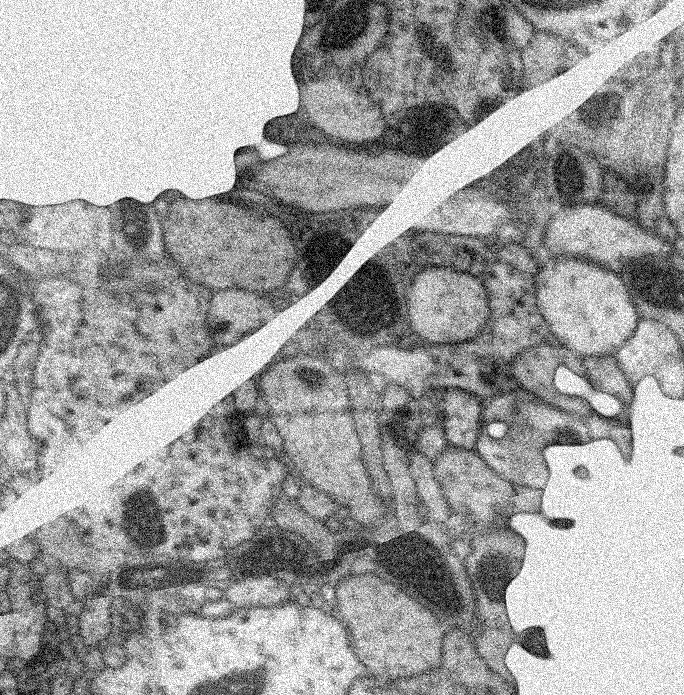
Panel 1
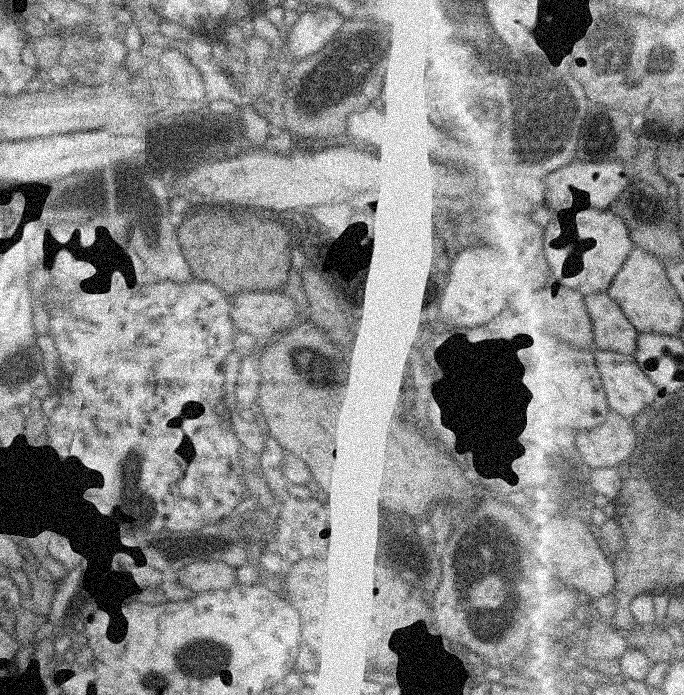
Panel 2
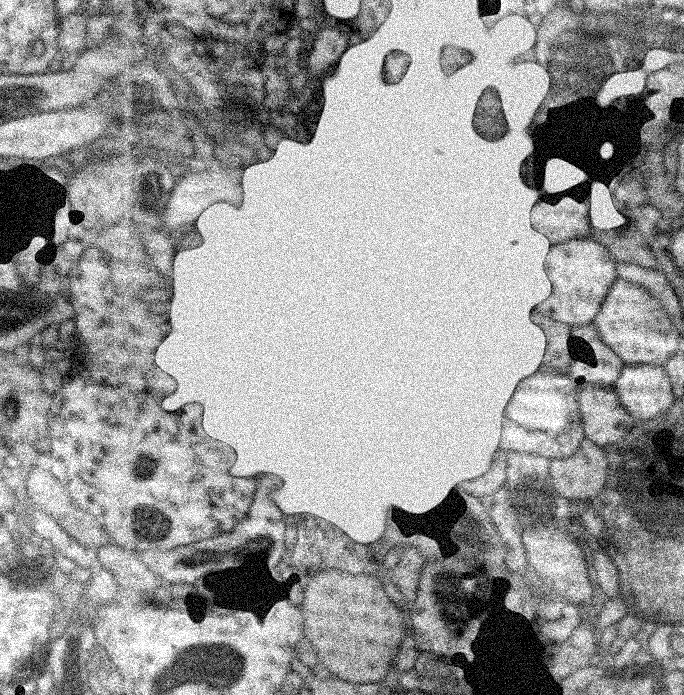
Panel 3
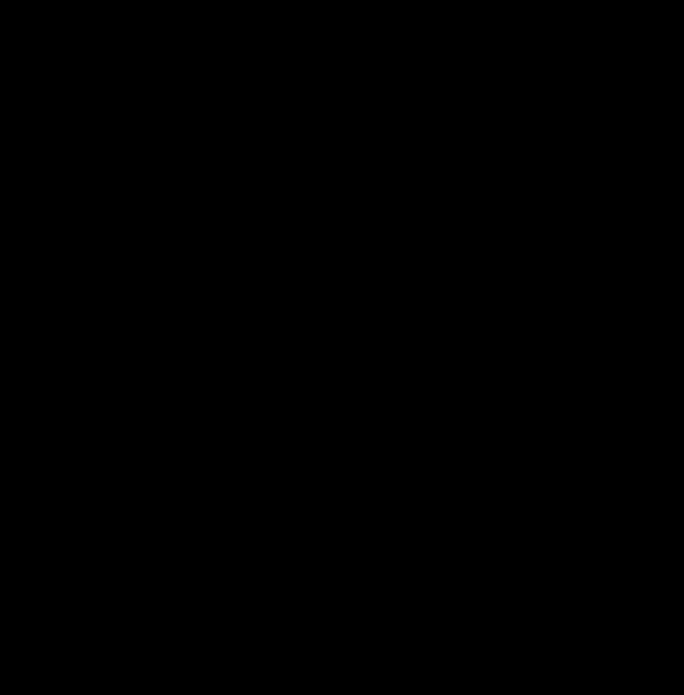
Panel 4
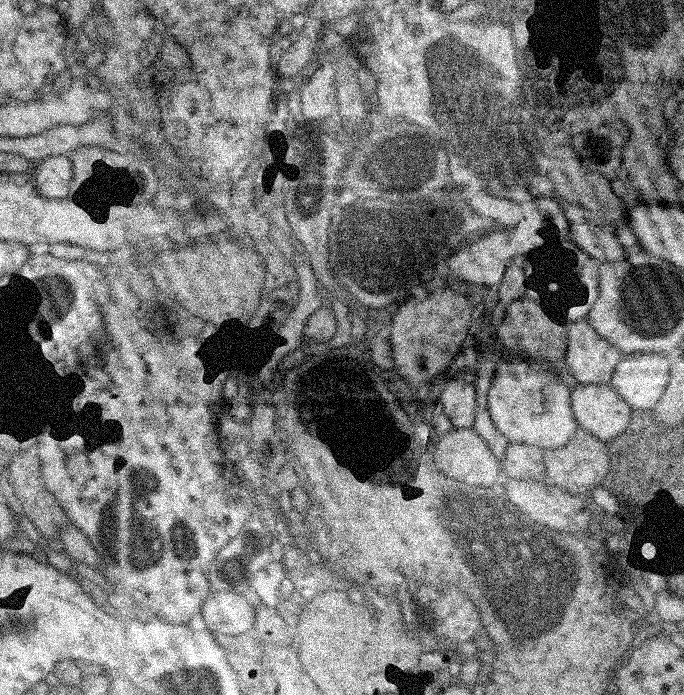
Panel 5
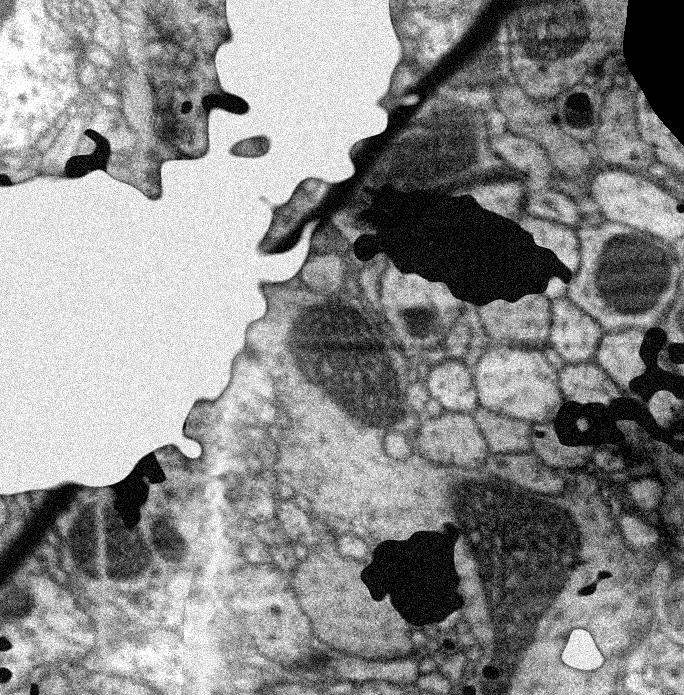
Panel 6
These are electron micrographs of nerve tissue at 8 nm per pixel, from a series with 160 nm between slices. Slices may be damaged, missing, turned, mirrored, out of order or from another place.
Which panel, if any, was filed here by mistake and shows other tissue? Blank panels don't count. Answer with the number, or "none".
none

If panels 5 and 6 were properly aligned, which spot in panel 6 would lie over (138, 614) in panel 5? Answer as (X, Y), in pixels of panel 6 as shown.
(119, 612)

